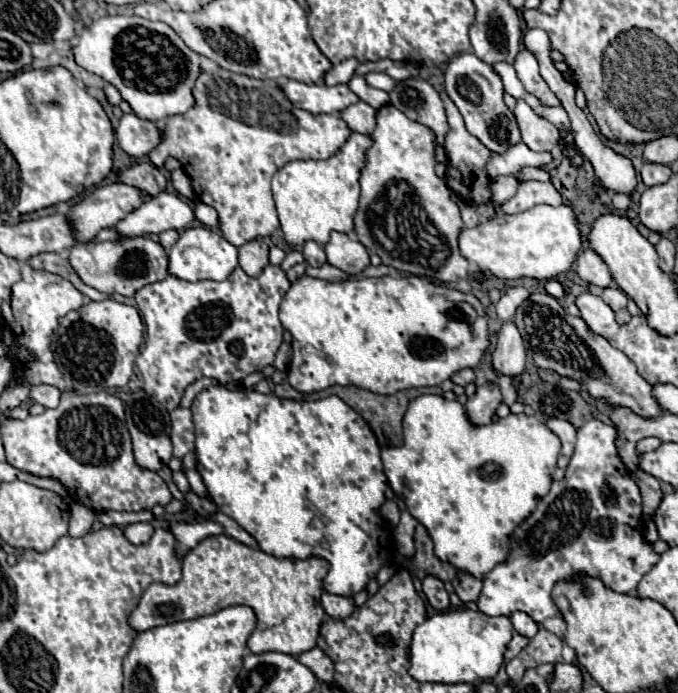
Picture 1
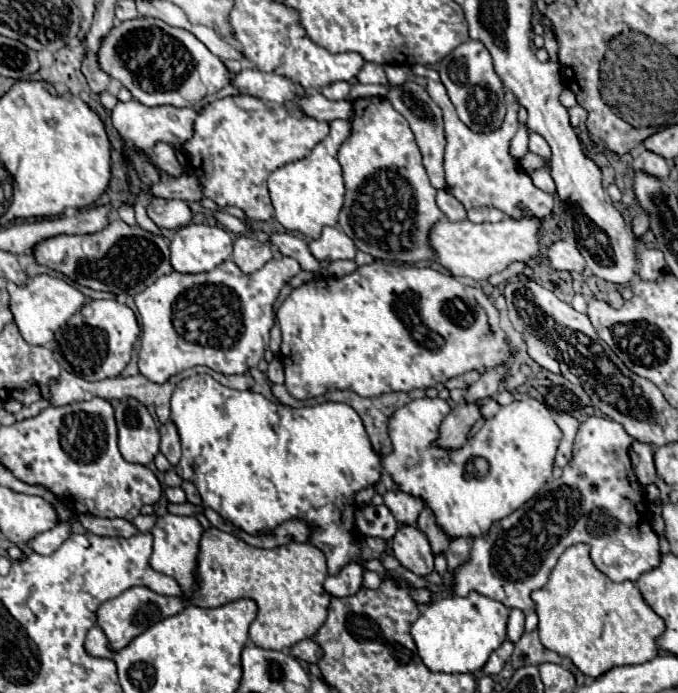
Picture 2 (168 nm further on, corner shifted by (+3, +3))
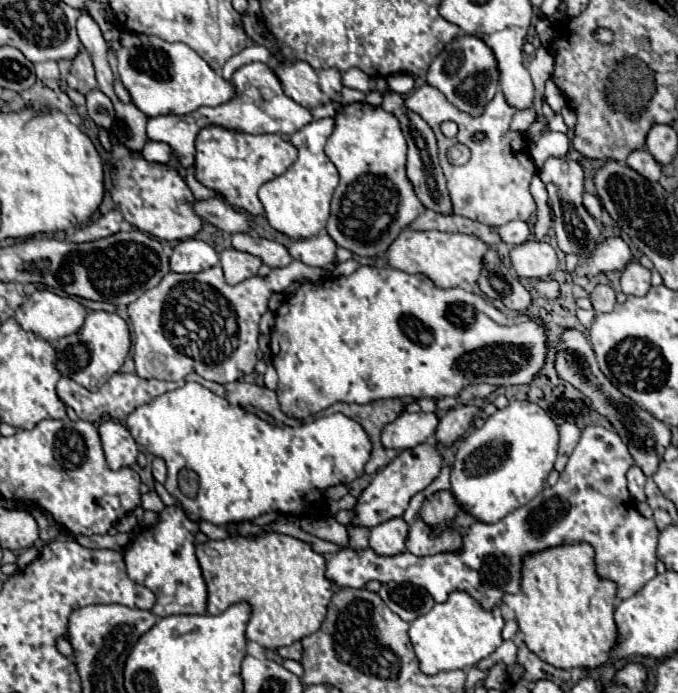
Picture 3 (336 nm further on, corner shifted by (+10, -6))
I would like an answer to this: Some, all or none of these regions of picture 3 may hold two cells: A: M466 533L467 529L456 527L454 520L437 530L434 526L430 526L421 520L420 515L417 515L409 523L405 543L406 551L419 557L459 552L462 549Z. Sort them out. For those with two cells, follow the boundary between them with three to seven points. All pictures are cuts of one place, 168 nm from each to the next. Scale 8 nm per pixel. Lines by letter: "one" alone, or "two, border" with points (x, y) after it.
A: one

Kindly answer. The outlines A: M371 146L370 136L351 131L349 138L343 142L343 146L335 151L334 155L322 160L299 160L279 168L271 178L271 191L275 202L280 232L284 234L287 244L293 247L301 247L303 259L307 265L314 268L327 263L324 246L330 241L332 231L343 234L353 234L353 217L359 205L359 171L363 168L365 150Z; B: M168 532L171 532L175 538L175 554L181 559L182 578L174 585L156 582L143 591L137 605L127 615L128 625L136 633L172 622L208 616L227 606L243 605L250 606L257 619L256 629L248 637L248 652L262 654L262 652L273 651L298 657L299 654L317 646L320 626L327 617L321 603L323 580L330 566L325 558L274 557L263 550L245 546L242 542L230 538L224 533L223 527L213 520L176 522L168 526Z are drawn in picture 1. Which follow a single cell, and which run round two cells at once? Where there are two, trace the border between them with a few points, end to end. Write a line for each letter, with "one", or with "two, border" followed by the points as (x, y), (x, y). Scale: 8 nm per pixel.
A: two, border (301, 246), (305, 241), (312, 240), (322, 247)
B: two, border (223, 532), (204, 537), (182, 559)

